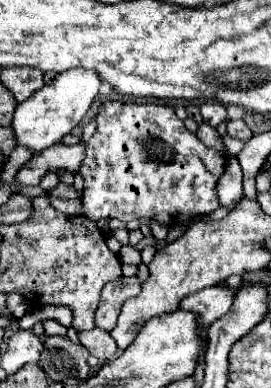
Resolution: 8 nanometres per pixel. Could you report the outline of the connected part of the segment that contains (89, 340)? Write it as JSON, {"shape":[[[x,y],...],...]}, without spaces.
{"shape":[[[93,328],[93,330],[83,330],[77,336],[79,336],[79,342],[89,350],[89,354],[97,356],[99,360],[107,362],[117,356],[117,344],[109,336],[109,332],[101,328]]]}

